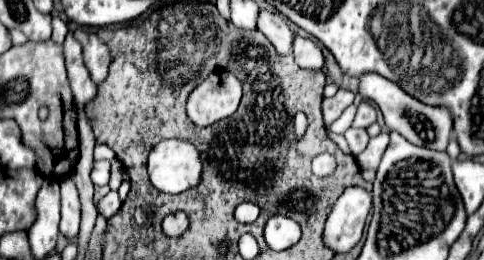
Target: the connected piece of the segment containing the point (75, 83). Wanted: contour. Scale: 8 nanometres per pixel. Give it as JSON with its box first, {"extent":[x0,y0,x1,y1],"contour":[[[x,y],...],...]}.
{"extent":[63,32,97,108],"contour":[[[73,32],[67,34],[63,48],[65,48],[65,64],[67,64],[71,90],[75,94],[75,104],[77,104],[77,108],[81,108],[95,96],[97,84],[91,80],[91,74],[83,64],[81,44],[73,38]]]}

